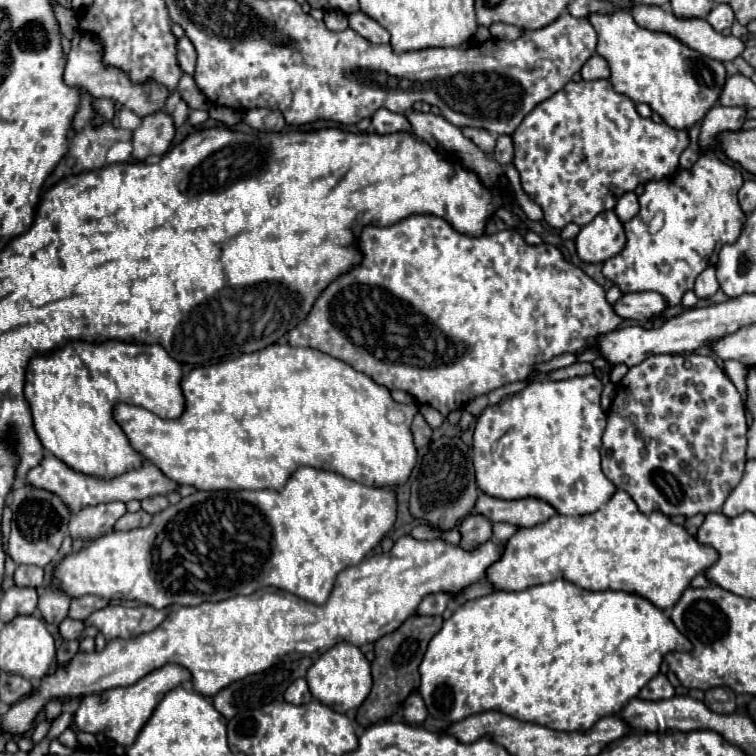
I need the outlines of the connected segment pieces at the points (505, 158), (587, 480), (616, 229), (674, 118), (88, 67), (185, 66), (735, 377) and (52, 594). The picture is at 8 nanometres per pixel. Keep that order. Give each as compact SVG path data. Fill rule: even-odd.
M499 135L497 137L497 145L495 145L495 151L493 151L493 157L501 165L513 163L513 141L511 141L509 135Z
M595 375L567 381L529 383L523 391L487 407L477 419L473 433L473 465L483 493L499 499L537 497L547 501L559 515L589 515L607 503L617 491L601 471L601 437L607 415L601 407L601 381Z
M613 211L599 213L591 223L581 227L575 239L577 255L585 263L603 263L605 259L615 257L623 245L623 223L615 217Z
M621 9L619 13L613 13L613 15L595 15L595 17L589 17L589 21L599 35L597 53L609 63L611 83L617 93L627 95L635 103L647 103L657 115L661 115L661 119L667 125L671 125L675 129L693 127L695 123L699 123L705 117L705 113L713 105L717 105L723 85L727 81L727 73L725 73L725 67L721 61L715 61L711 57L705 57L705 55L689 49L687 45L683 45L681 41L677 41L675 37L671 37L667 33L657 33L657 31L649 31L649 29L635 25L631 13L627 13L625 9Z
M91 33L75 35L75 39L71 43L71 51L67 55L67 65L65 65L63 77L65 77L67 85L77 85L85 93L91 93L93 97L109 97L113 101L119 101L123 107L131 109L139 117L147 117L157 111L165 111L165 103L171 97L171 91L153 79L149 79L145 83L133 83L133 81L129 81L129 77L123 69L105 65L103 63L103 47L97 41L97 37Z
M179 37L179 39L177 39L177 63L179 63L179 69L181 69L183 73L193 75L193 71L195 71L195 61L197 61L195 47L191 45L191 41L189 41L187 37Z
M725 361L723 371L725 371L725 375L733 381L733 385L737 387L737 391L743 393L743 389L745 389L743 381L745 381L745 377L747 377L747 367L745 367L743 363L739 363L739 361Z
M45 589L39 595L39 613L47 623L59 625L67 617L69 603L71 603L71 597L65 591Z

